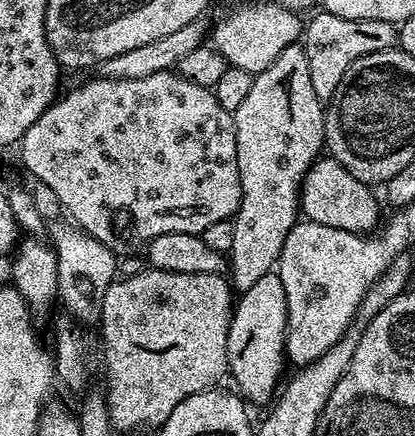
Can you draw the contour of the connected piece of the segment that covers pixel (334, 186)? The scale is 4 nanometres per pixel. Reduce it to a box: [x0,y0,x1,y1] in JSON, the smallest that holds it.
[300,158,381,234]

